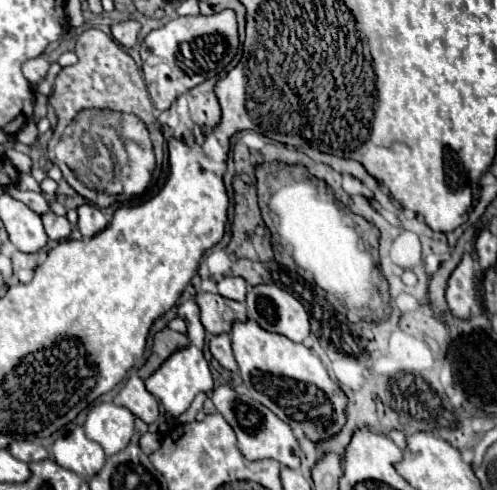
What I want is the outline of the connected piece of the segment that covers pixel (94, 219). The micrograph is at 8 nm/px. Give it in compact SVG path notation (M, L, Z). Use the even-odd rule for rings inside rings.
M84 204L78 208L78 228L84 238L92 238L100 234L108 226L106 216L92 204Z

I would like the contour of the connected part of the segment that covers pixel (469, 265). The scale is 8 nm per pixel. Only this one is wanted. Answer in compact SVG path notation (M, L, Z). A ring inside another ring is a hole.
M464 254L458 268L448 278L448 288L446 288L446 302L448 302L450 312L456 318L466 320L472 316L472 308L476 304L474 280L476 280L474 258L470 254Z

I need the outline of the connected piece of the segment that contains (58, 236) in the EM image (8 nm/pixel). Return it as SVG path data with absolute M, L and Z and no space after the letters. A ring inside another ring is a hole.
M48 212L42 216L42 220L44 220L44 228L50 240L66 240L72 232L70 222L64 216L56 216L54 212Z

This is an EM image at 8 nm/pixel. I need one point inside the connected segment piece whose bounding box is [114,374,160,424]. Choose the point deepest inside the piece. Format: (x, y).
(134, 396)

